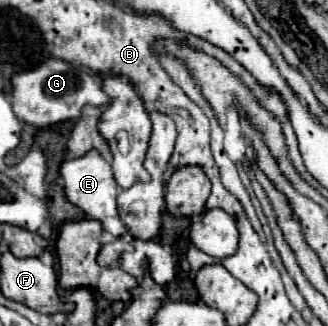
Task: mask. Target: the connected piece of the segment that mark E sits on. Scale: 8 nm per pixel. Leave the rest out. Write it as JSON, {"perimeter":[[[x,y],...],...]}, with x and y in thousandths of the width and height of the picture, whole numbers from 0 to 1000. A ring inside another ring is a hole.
{"perimeter":[[[271,463],[253,482],[192,494],[186,506],[186,543],[198,555],[198,592],[216,623],[247,635],[277,672],[296,672],[314,684],[314,702],[332,709],[351,727],[369,727],[387,715],[387,696],[363,672],[357,647],[357,561],[338,525],[338,506],[302,475],[302,463]]]}

